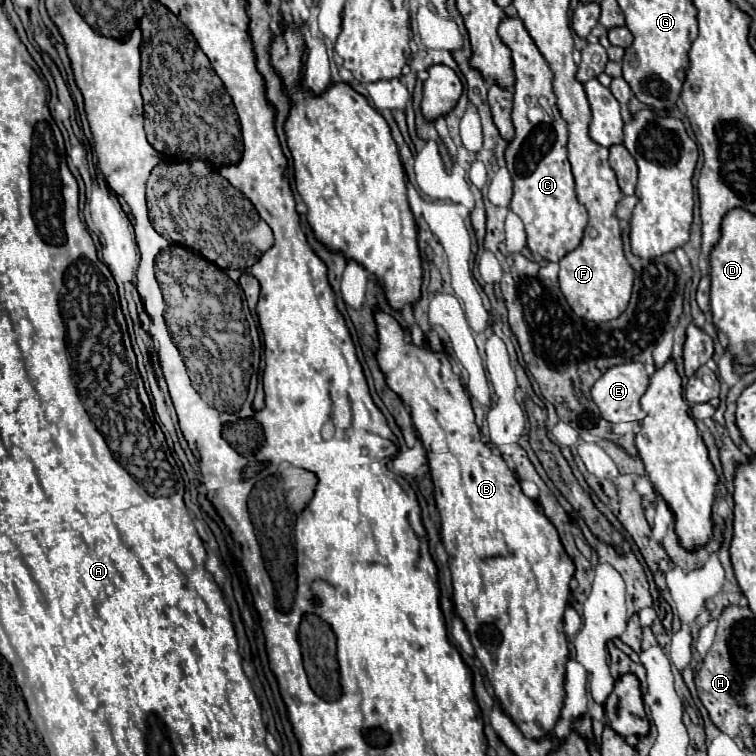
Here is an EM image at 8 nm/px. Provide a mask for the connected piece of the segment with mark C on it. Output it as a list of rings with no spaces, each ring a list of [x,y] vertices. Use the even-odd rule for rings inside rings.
[[[507,15],[499,25],[499,35],[513,53],[515,71],[515,137],[505,151],[507,167],[513,177],[513,199],[509,209],[519,215],[525,225],[527,247],[543,259],[557,263],[579,247],[587,227],[587,211],[577,201],[571,165],[567,159],[567,123],[557,109],[557,97],[551,89],[551,69],[523,21],[517,15]],[[541,99],[547,99],[547,107],[543,107]]]

